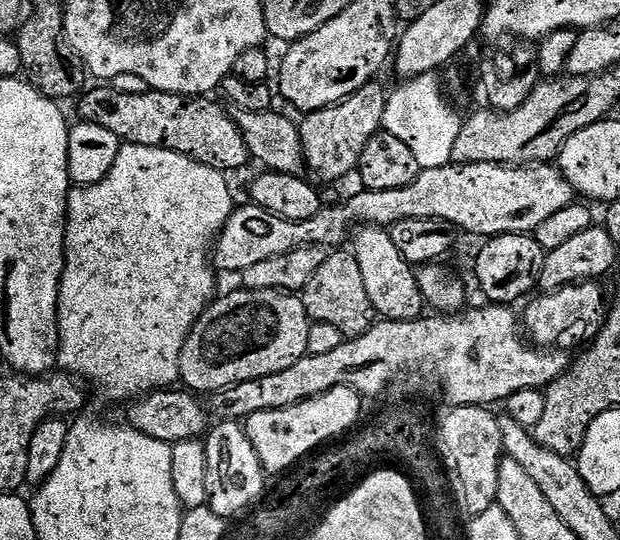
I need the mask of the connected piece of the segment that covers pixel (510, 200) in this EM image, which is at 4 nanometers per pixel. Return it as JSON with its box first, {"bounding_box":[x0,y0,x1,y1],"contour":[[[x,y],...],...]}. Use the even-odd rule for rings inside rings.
{"bounding_box":[214,163,574,275],"contour":[[[453,163],[425,169],[406,187],[398,187],[394,191],[360,191],[357,197],[352,197],[341,209],[325,208],[319,216],[309,221],[287,221],[262,207],[251,203],[237,208],[233,212],[228,226],[214,246],[214,265],[221,274],[236,273],[243,275],[250,267],[263,263],[266,259],[274,259],[280,255],[286,255],[295,249],[307,249],[309,247],[344,247],[348,236],[361,227],[393,227],[404,220],[434,220],[445,221],[454,224],[465,234],[477,233],[480,239],[501,237],[507,233],[535,234],[542,223],[546,223],[552,215],[562,211],[567,205],[573,204],[574,190],[572,184],[564,177],[559,168],[552,163],[538,165],[526,165],[517,167],[514,165],[495,165],[494,163],[470,163],[462,165]]]}

